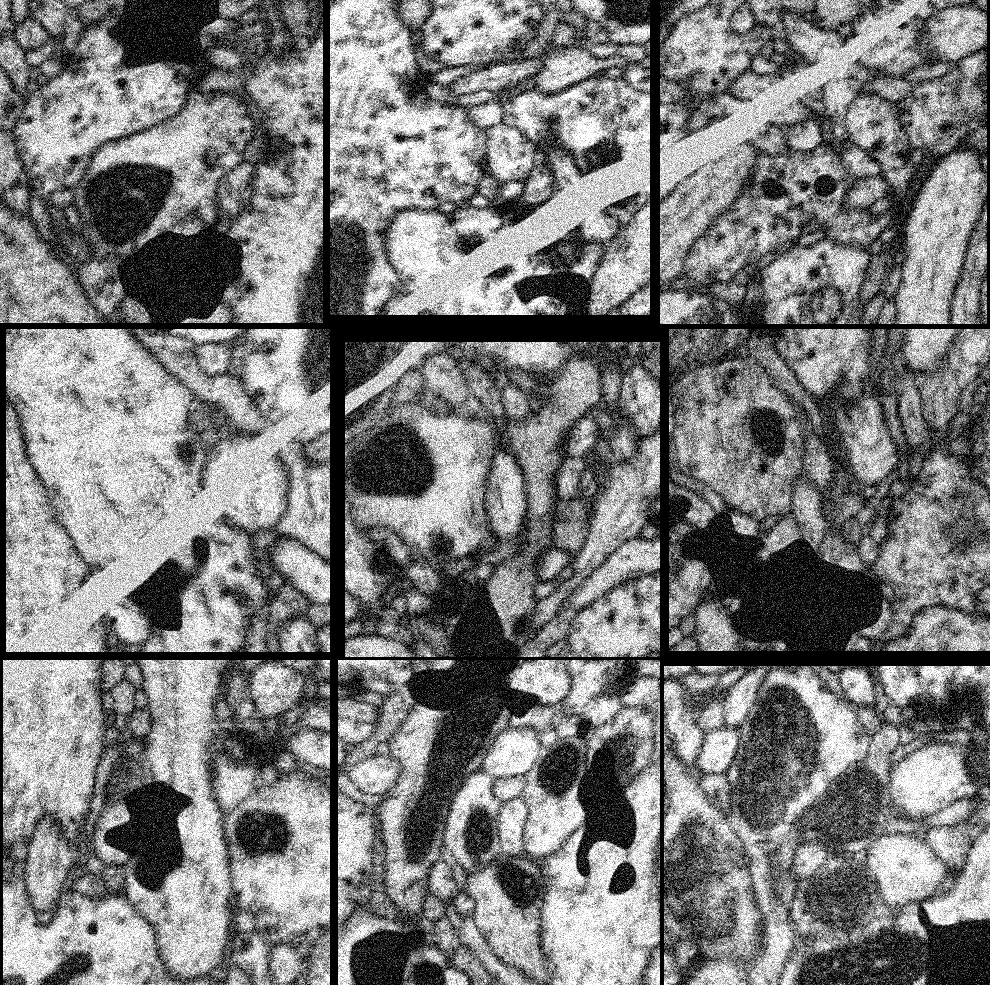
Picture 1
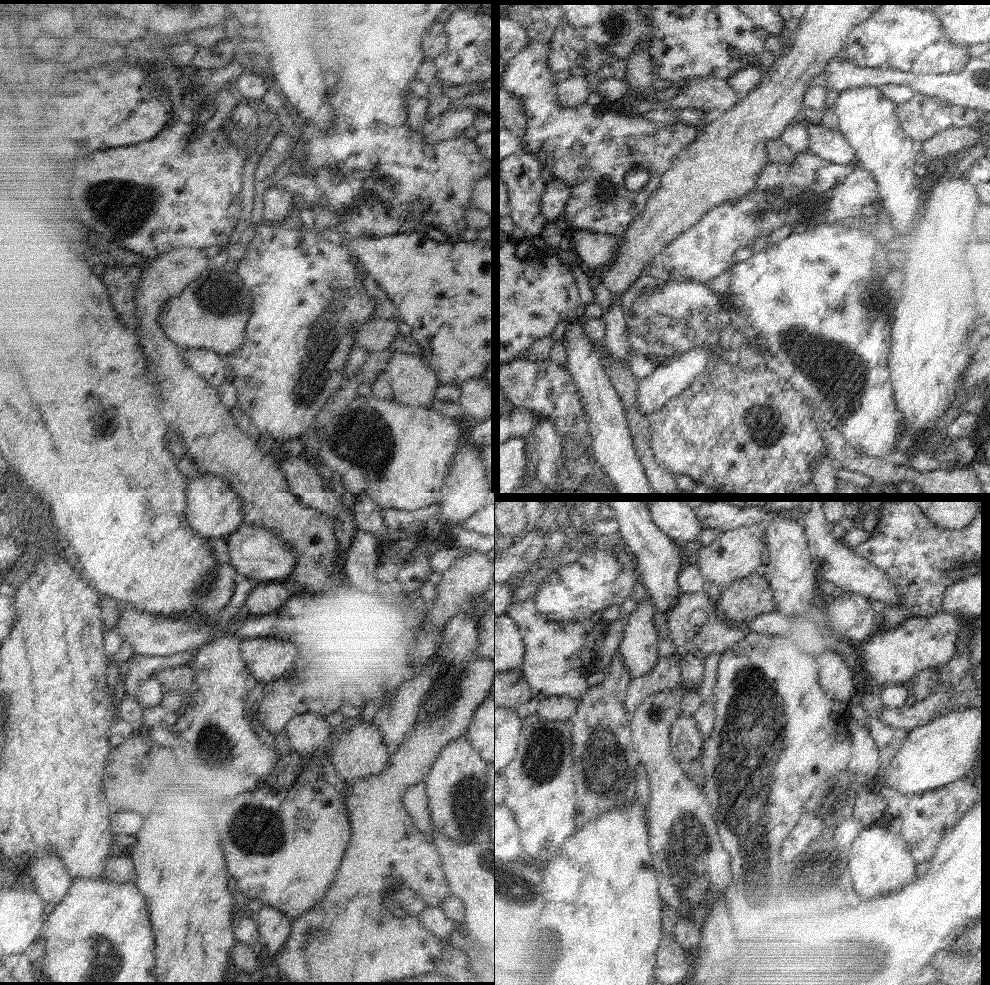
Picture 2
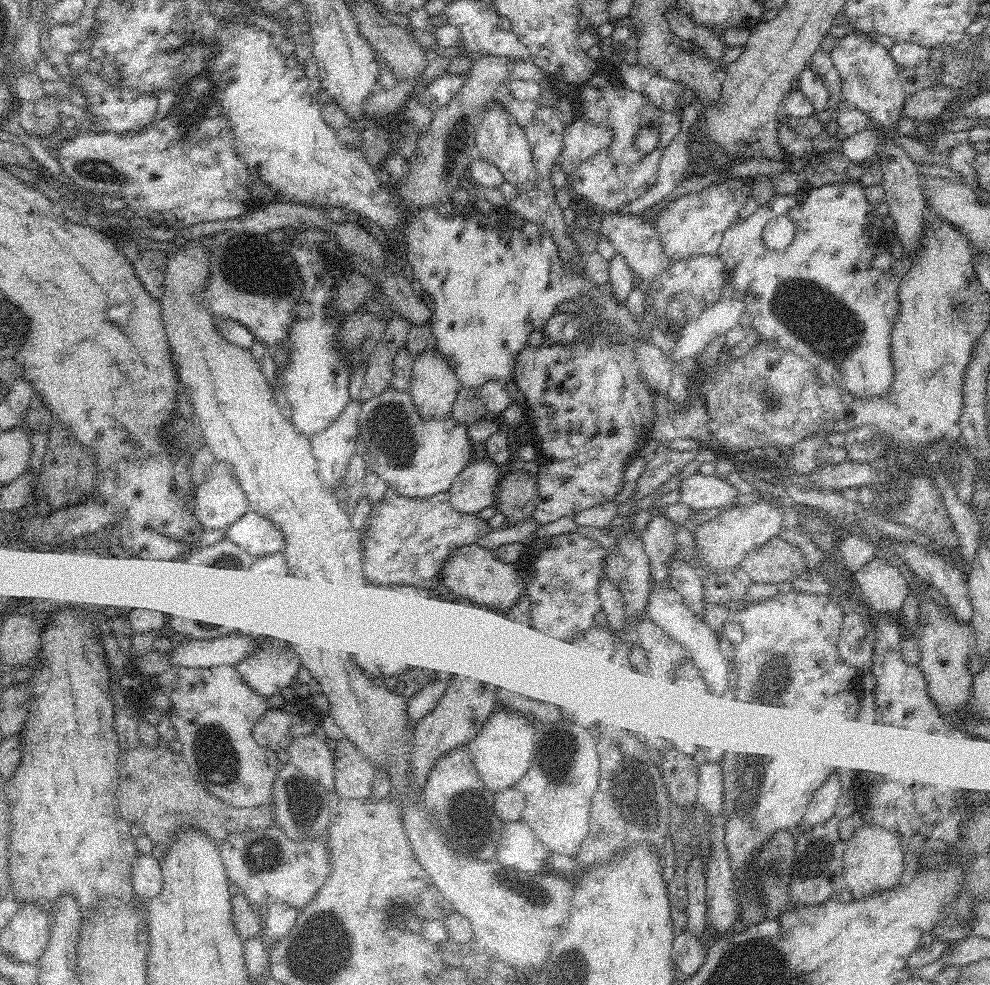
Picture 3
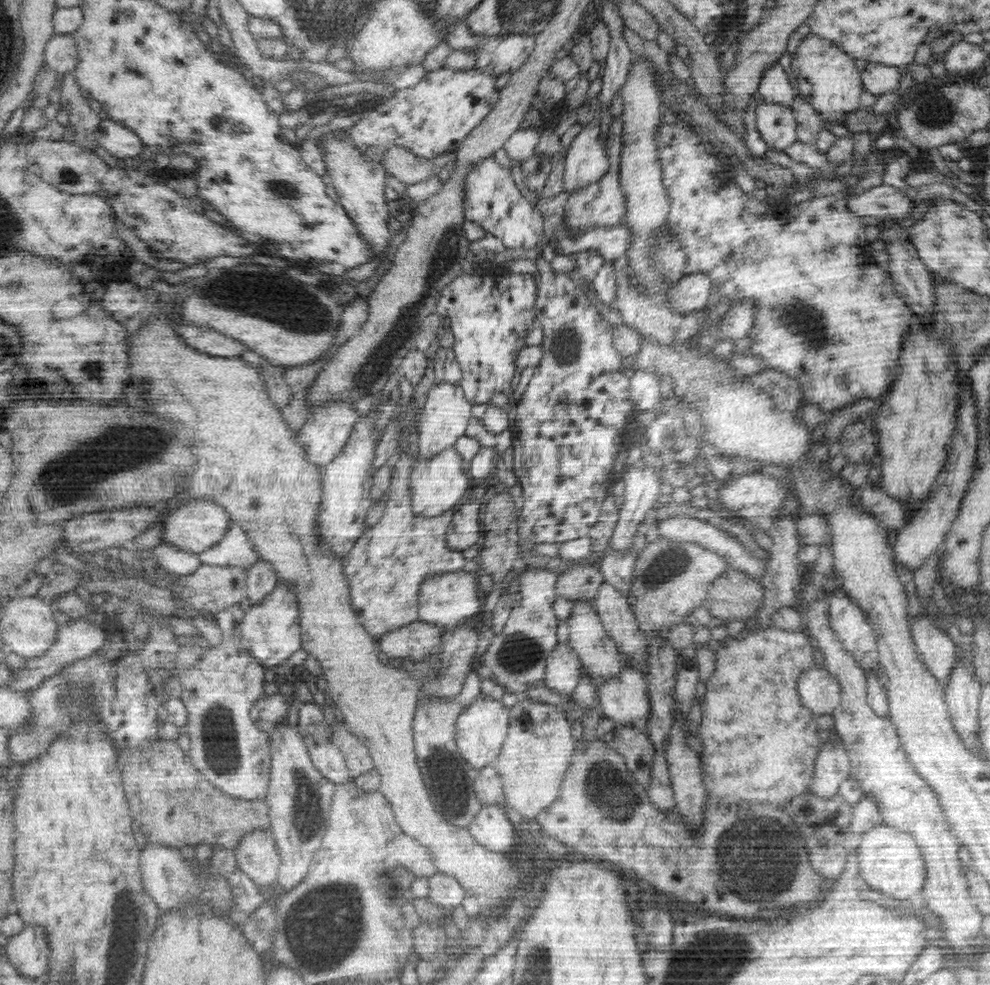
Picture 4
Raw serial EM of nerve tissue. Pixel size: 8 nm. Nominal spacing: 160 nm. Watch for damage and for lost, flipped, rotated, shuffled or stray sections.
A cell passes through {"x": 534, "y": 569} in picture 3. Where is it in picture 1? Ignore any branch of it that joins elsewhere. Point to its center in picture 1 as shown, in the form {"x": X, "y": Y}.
{"x": 598, "y": 684}

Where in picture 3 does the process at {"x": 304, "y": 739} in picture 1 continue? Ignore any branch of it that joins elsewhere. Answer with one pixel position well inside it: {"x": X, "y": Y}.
{"x": 311, "y": 755}

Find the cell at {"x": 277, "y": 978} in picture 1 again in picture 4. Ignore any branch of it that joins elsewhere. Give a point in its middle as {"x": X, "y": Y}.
{"x": 299, "y": 798}

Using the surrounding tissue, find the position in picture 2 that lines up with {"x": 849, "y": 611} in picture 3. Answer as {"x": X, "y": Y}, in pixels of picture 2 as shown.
{"x": 822, "y": 648}

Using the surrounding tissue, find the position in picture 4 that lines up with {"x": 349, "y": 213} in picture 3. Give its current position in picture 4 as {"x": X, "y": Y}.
{"x": 364, "y": 264}

